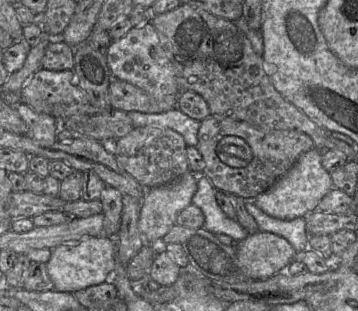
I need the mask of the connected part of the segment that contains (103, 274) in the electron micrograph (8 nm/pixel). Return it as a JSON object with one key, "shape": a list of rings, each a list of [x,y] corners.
{"shape":[[[105,236],[86,237],[53,248],[46,267],[54,290],[75,293],[109,280],[115,268],[116,252],[116,241]]]}

